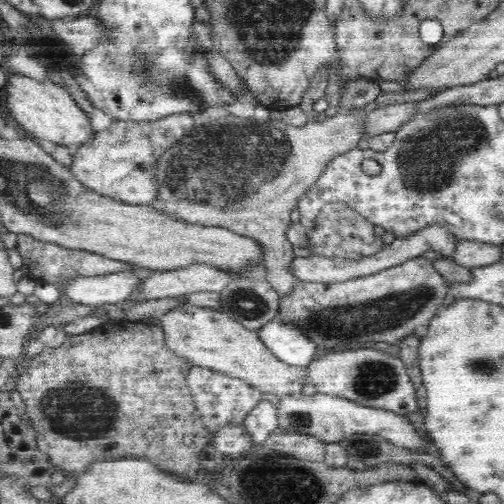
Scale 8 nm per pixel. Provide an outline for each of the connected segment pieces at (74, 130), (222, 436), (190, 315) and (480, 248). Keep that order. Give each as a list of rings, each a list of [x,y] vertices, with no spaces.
[[[18,73],[18,76],[8,78],[6,94],[8,112],[14,116],[14,121],[22,122],[21,127],[28,130],[33,137],[44,138],[46,141],[67,147],[70,144],[82,146],[90,142],[96,134],[90,119],[78,107],[69,92],[53,82],[34,80]]]
[[[228,423],[221,426],[212,436],[211,442],[215,446],[217,453],[222,456],[248,456],[246,450],[253,450],[253,437],[243,423]]]
[[[186,303],[168,310],[159,319],[169,348],[197,367],[214,369],[232,379],[245,380],[263,394],[278,397],[300,395],[304,384],[309,382],[307,367],[280,361],[262,342],[256,330],[248,330],[222,310]]]
[[[466,240],[465,243],[457,243],[452,259],[469,269],[490,267],[502,260],[502,249],[500,245]]]

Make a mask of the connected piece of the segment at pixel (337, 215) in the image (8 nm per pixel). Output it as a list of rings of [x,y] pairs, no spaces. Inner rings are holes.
[[[339,201],[326,204],[314,222],[314,228],[308,228],[306,232],[309,244],[304,248],[311,250],[310,256],[320,255],[360,260],[363,256],[376,254],[386,248],[382,245],[382,231],[379,231],[370,221],[363,219],[354,209]]]

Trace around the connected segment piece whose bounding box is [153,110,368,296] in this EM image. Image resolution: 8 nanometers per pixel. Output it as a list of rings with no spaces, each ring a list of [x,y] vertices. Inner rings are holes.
[[[340,110],[332,118],[327,117],[322,122],[307,122],[302,127],[286,123],[281,115],[275,115],[267,121],[256,121],[253,118],[244,120],[231,115],[195,126],[192,132],[158,158],[156,179],[160,200],[153,208],[168,213],[170,217],[180,217],[190,224],[230,228],[242,236],[253,236],[265,249],[263,265],[267,273],[262,279],[280,296],[290,295],[301,284],[301,280],[293,273],[296,256],[292,251],[292,243],[286,238],[286,230],[292,222],[290,214],[301,197],[312,189],[326,165],[335,156],[357,150],[358,142],[366,137],[361,124],[368,113],[363,110],[360,114],[343,113],[346,112]]]

